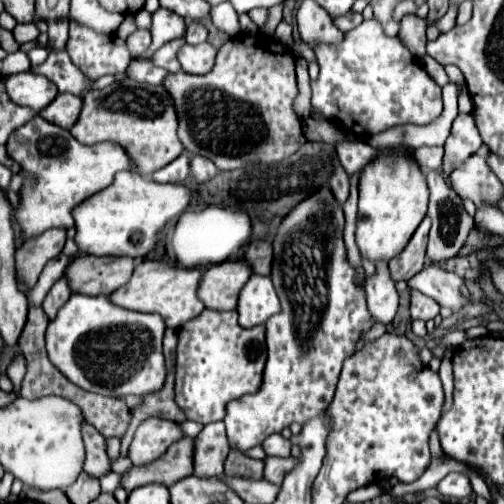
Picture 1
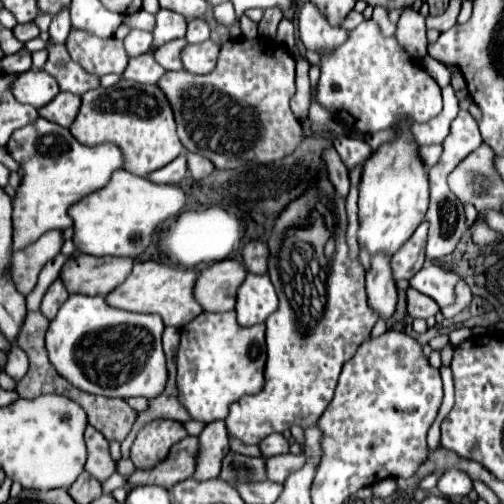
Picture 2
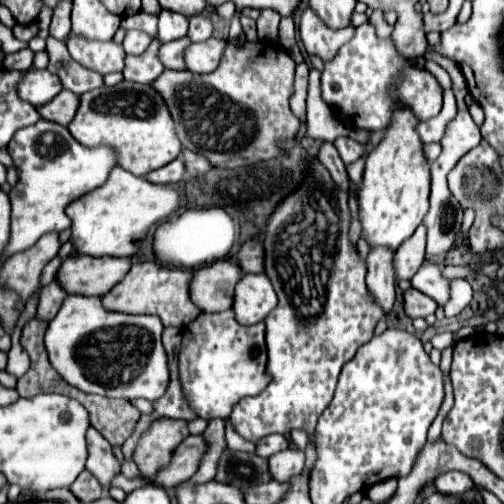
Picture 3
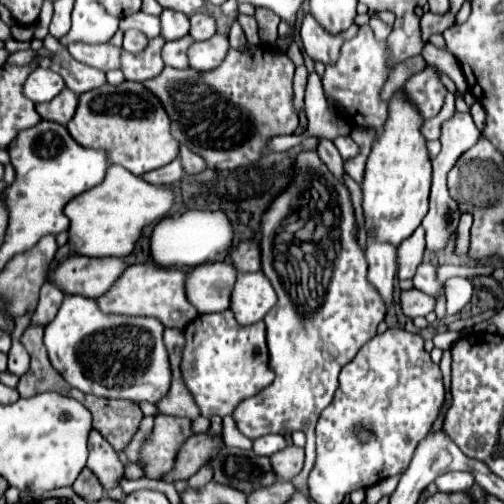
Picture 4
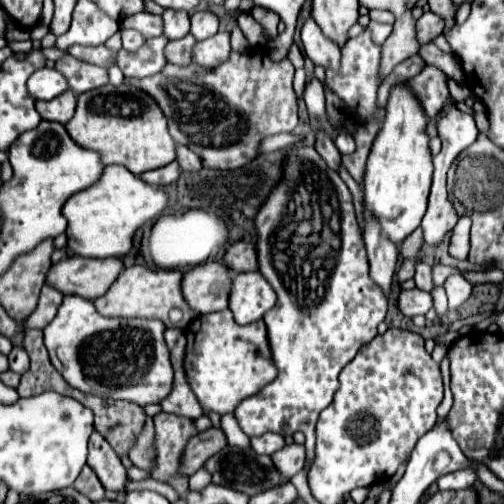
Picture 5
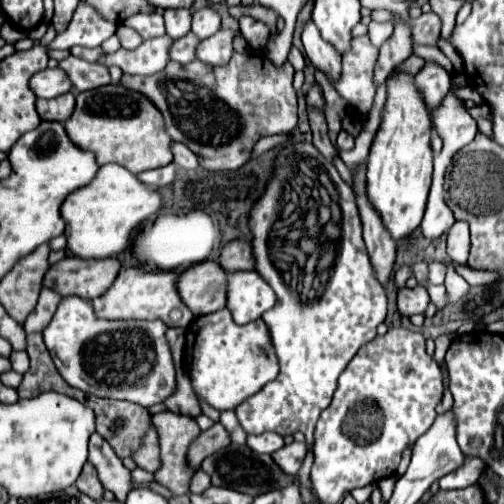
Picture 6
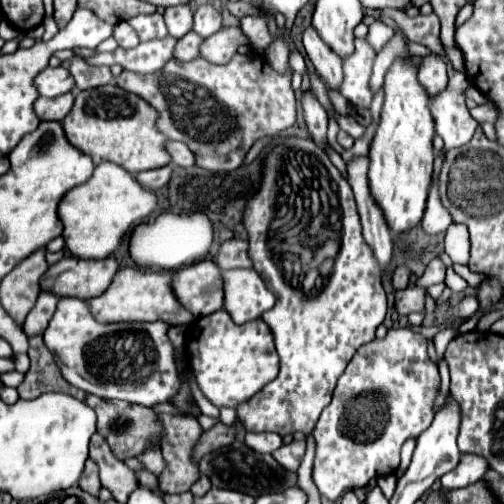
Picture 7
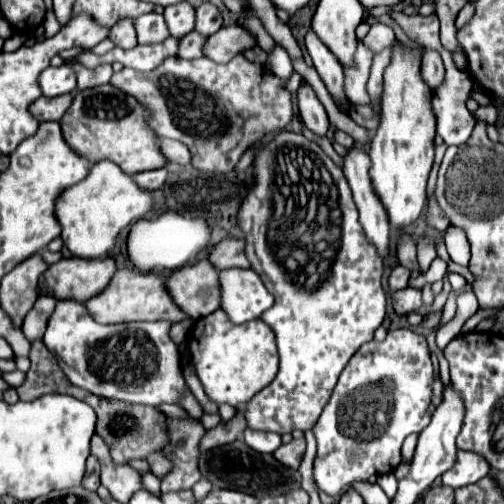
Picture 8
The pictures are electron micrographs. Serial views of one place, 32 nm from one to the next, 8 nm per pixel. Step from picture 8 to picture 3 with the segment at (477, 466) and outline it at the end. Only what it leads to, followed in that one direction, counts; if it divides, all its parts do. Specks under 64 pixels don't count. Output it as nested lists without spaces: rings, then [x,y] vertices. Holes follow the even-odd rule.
[[[458,470],[444,472],[436,478],[436,490],[446,496],[462,496],[472,488],[474,488],[472,478],[464,472],[458,472]]]

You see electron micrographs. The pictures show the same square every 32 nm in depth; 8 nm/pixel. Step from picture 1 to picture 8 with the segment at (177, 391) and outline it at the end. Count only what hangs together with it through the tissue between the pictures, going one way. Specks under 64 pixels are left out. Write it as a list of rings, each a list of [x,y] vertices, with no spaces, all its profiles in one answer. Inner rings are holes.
[[[216,310],[214,314],[194,322],[194,328],[188,334],[188,350],[206,396],[218,406],[244,406],[256,392],[272,382],[278,372],[274,332],[260,318],[238,326],[228,320],[224,310]]]

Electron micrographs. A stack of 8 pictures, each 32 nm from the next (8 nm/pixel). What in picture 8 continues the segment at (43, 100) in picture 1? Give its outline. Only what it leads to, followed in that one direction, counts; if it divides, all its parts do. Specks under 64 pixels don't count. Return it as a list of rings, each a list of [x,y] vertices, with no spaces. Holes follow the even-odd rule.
[[[60,66],[60,68],[46,68],[40,78],[38,78],[40,90],[44,96],[60,96],[66,92],[76,90],[76,76],[72,72],[72,68],[68,66]]]

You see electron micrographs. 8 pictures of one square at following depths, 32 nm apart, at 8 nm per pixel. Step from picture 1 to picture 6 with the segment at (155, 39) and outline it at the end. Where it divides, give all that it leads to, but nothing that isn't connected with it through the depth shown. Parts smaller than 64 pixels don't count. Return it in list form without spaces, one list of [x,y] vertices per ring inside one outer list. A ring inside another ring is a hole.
[[[184,8],[166,10],[164,12],[164,22],[166,22],[166,34],[172,40],[176,40],[176,38],[182,38],[184,34],[190,32],[192,14],[190,14],[190,10],[184,10]]]

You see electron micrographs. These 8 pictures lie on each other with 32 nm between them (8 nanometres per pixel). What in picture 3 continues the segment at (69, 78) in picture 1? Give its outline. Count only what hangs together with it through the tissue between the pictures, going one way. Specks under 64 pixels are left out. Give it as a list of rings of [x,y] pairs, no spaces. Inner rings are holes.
[[[48,38],[48,56],[50,56],[48,72],[56,74],[60,78],[62,88],[80,96],[88,90],[102,86],[102,76],[98,72],[92,72],[92,70],[76,64],[70,58],[64,42]]]

